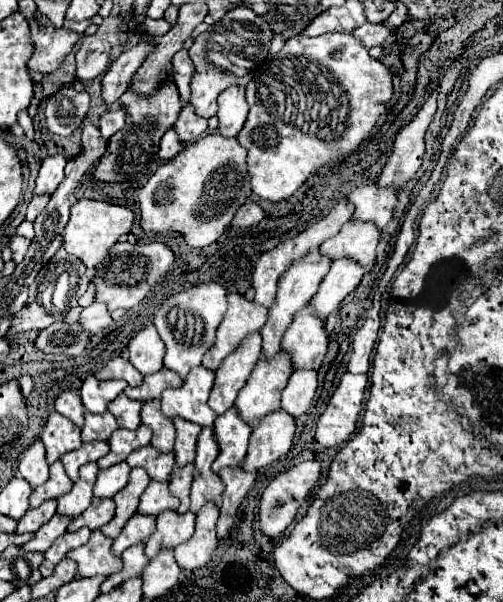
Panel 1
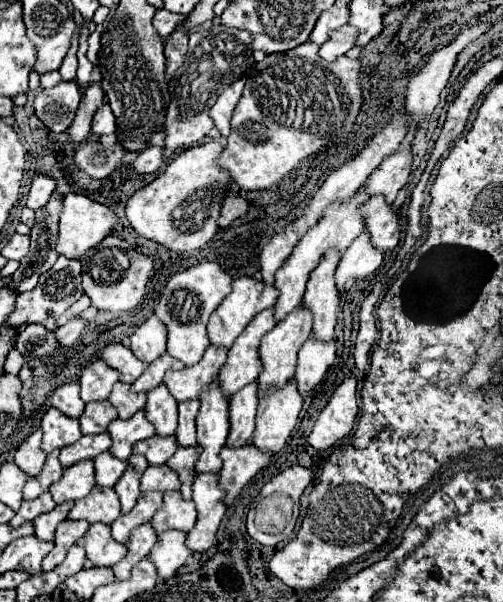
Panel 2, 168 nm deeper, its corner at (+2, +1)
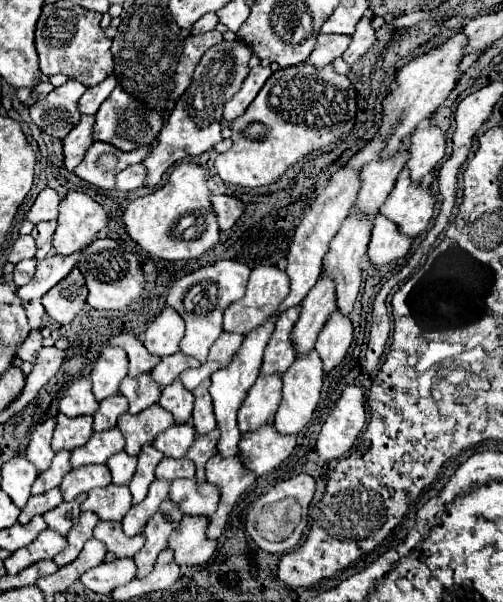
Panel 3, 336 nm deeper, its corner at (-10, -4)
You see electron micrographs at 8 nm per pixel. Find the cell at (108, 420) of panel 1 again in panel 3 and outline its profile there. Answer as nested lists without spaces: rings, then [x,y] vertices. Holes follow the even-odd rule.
[[[122,394],[106,398],[94,414],[94,430],[108,430],[116,426],[118,416],[128,412],[128,400]]]

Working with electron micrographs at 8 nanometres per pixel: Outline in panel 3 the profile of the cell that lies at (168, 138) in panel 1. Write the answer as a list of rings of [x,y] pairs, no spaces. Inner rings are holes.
[[[132,164],[128,168],[124,168],[122,172],[118,172],[116,176],[116,190],[120,192],[128,192],[128,190],[136,190],[140,186],[144,186],[146,182],[146,170],[142,164]]]

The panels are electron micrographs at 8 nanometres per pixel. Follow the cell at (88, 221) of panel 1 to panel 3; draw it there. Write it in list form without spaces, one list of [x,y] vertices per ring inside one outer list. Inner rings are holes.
[[[70,192],[60,202],[60,214],[52,234],[52,248],[58,254],[74,254],[92,242],[106,228],[108,218],[100,204],[84,192]]]

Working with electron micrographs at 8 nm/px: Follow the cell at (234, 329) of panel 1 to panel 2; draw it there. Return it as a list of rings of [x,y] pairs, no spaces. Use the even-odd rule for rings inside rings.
[[[240,277],[232,281],[232,291],[228,297],[224,297],[224,301],[220,303],[220,307],[212,313],[210,321],[208,321],[208,339],[212,345],[216,347],[230,347],[236,337],[246,329],[246,325],[252,321],[254,315],[258,315],[264,309],[270,309],[276,303],[276,289],[274,287],[266,287],[262,281],[256,281],[252,277]]]

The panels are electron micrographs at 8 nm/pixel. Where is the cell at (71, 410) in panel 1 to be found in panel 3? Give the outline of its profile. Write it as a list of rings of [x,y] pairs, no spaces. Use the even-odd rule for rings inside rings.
[[[78,378],[74,380],[68,388],[66,394],[60,400],[60,412],[66,416],[84,416],[84,414],[94,414],[98,410],[98,402],[92,394],[92,384],[90,378]]]

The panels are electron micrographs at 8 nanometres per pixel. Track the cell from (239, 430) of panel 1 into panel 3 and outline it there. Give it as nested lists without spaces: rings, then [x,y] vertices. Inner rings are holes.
[[[280,374],[258,376],[238,410],[240,432],[256,430],[264,422],[268,422],[270,416],[276,414],[280,398],[282,398],[282,376]]]

